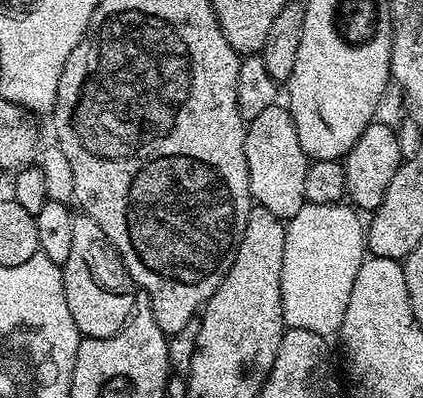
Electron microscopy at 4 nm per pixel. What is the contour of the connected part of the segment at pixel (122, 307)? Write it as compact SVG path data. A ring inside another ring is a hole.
M79 212L73 220L73 244L69 260L61 263L65 304L69 304L69 316L77 324L80 335L85 338L108 338L127 325L135 309L135 282L123 267L115 246L101 232L97 220Z

